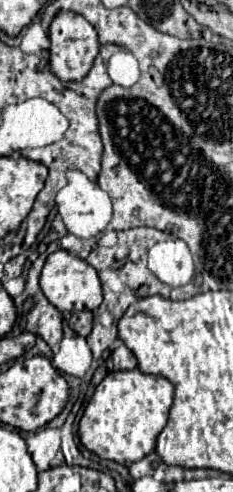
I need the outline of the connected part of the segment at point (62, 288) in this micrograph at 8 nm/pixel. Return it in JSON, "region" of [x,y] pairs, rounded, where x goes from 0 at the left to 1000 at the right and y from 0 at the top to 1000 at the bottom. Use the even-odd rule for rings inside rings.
{"region":[[[258,506],[223,518],[206,518],[180,559],[172,559],[172,579],[180,591],[197,596],[197,608],[249,624],[266,636],[318,636],[318,632],[403,632],[421,628],[421,620],[438,616],[438,583],[429,583],[429,567],[403,543],[386,543],[361,526]]]}

